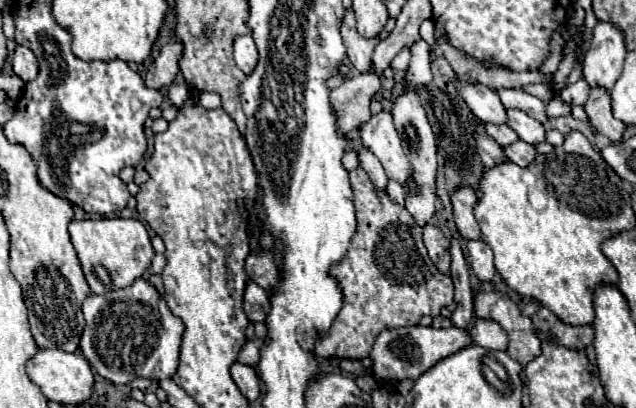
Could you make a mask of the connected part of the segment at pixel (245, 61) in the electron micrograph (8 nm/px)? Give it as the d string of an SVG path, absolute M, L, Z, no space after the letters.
M250 34L246 36L236 36L234 38L234 62L236 66L244 72L244 74L250 74L258 62L258 50L256 50L256 44L252 40Z

